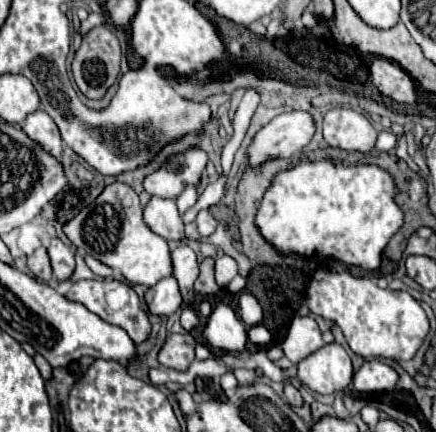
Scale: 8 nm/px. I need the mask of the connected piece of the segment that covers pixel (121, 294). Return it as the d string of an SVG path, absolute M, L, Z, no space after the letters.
M83 279L83 281L75 281L71 285L71 289L65 295L69 301L81 303L85 305L89 311L97 311L97 315L107 321L113 323L121 329L127 331L127 335L131 337L131 341L135 345L141 345L143 341L149 339L151 335L151 321L147 311L141 307L141 299L135 293L133 287L129 287L129 283L125 281L117 281L117 279Z

